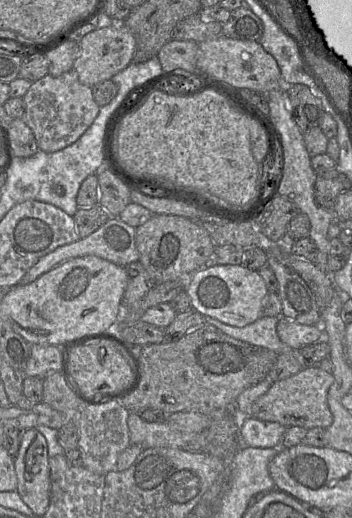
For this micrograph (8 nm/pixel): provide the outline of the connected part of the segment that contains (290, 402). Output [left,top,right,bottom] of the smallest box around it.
[251,367,333,429]

